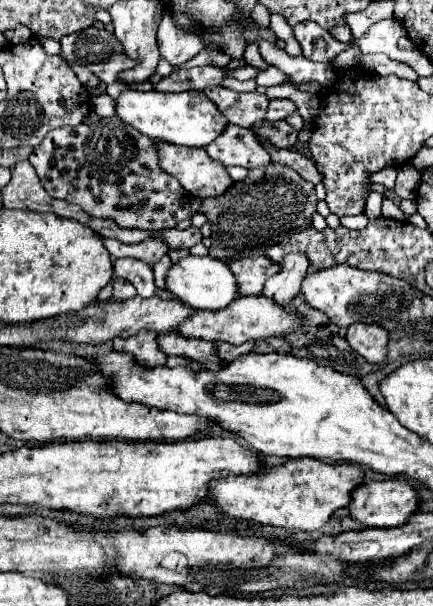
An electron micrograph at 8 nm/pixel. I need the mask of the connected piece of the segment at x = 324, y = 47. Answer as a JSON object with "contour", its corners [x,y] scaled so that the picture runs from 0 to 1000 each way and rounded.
{"contour":[[[718,33],[704,40],[686,40],[677,46],[677,56],[700,79],[700,92],[727,102],[760,102],[769,92],[778,92],[788,83],[801,79],[801,73],[778,69],[764,59],[764,53],[755,53],[751,46],[741,46],[732,36]]]}

